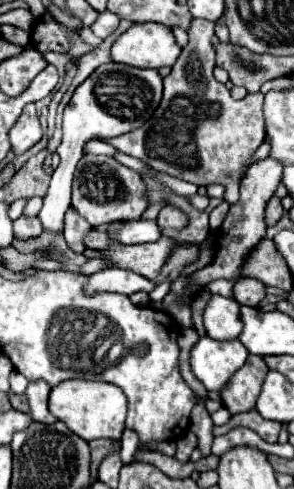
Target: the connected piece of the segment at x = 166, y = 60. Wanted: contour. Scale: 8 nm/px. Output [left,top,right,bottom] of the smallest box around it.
[112,24,180,68]

